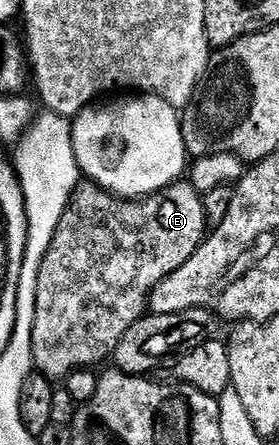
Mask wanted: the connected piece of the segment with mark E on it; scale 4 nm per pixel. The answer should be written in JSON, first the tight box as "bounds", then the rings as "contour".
{"bounds":[32,182,206,382],"contour":[[[84,182],[77,187],[66,206],[66,214],[62,214],[62,222],[54,234],[54,242],[50,242],[50,250],[42,258],[42,266],[38,270],[38,286],[36,287],[36,309],[34,310],[34,330],[32,331],[32,363],[35,371],[41,376],[48,377],[53,382],[63,381],[71,372],[91,369],[92,364],[99,360],[108,360],[113,355],[118,342],[122,342],[122,334],[134,326],[141,316],[145,315],[148,297],[152,291],[164,281],[167,276],[174,274],[178,266],[182,266],[199,249],[206,239],[206,221],[204,219],[204,202],[201,193],[197,192],[192,183],[177,182],[168,188],[163,188],[153,196],[140,199],[122,200],[97,188],[91,182]]]}

